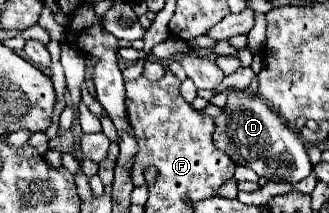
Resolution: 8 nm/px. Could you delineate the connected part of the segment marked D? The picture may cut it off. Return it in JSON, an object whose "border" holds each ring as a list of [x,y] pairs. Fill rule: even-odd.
{"border":[[[233,90],[229,94],[229,102],[223,108],[225,116],[217,116],[217,132],[213,134],[215,144],[221,150],[231,154],[231,160],[253,168],[259,176],[269,180],[283,180],[283,182],[299,182],[313,172],[313,164],[309,162],[307,150],[299,136],[289,130],[287,124],[271,110],[259,96],[249,96],[247,90]]]}

